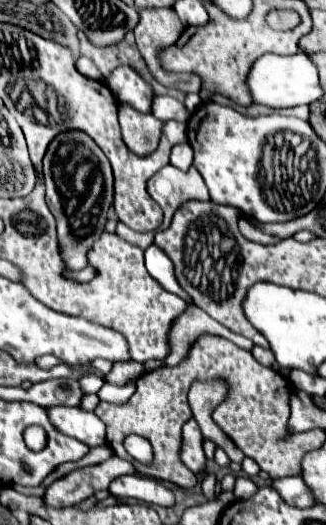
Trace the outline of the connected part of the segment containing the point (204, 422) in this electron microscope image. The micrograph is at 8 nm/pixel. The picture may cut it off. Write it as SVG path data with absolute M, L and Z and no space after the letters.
M221 379L195 381L189 389L189 405L191 405L195 421L201 427L203 437L211 439L215 445L223 447L231 461L241 463L245 455L241 455L241 449L213 421L213 411L219 403L223 403L227 399L227 393L229 393L229 385L223 383Z

